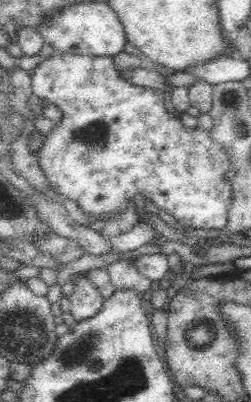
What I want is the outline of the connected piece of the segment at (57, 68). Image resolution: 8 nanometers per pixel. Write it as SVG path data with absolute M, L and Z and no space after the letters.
M52 52L44 60L41 60L40 64L31 72L31 89L33 94L36 94L36 97L42 99L43 103L54 104L61 110L59 121L46 134L41 148L34 153L37 156L38 164L42 167L47 178L48 190L52 188L55 193L59 194L59 198L64 200L63 203L73 200L80 206L86 216L95 216L98 220L104 220L104 218L116 218L116 216L124 212L128 208L128 204L133 201L134 196L139 192L145 198L151 198L151 202L158 209L165 210L177 220L178 224L183 224L185 227L223 229L227 225L227 212L233 199L232 183L230 179L226 179L225 175L232 170L228 153L224 151L222 145L216 143L213 138L210 138L209 132L204 131L200 127L189 129L184 126L180 117L176 117L168 112L164 107L164 93L162 91L128 82L119 75L119 71L109 56L88 56L84 54L72 54L71 52Z

